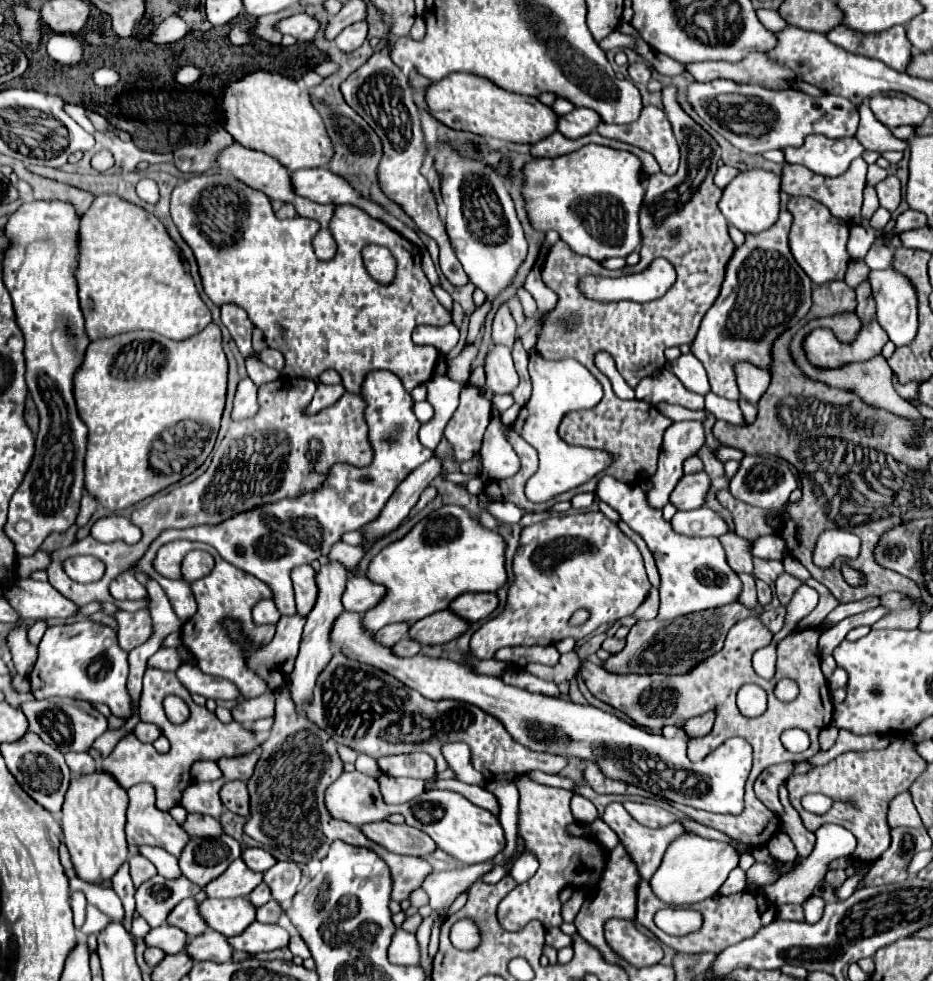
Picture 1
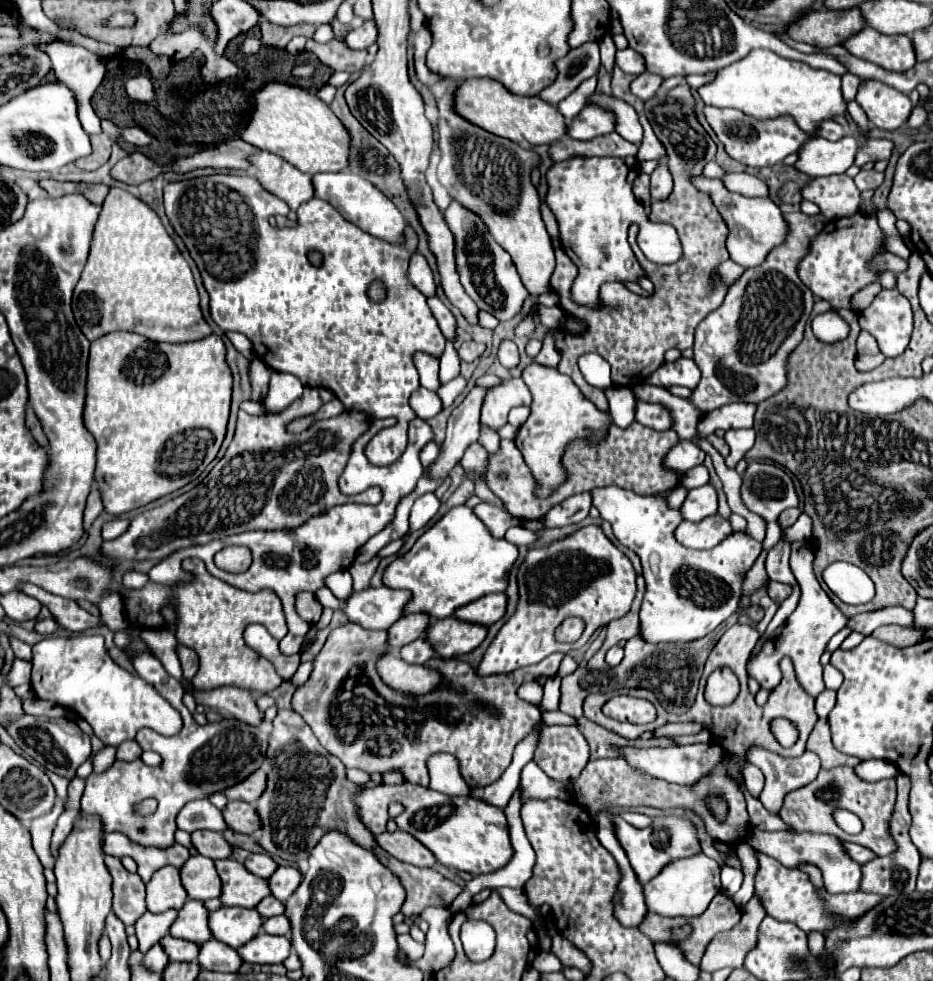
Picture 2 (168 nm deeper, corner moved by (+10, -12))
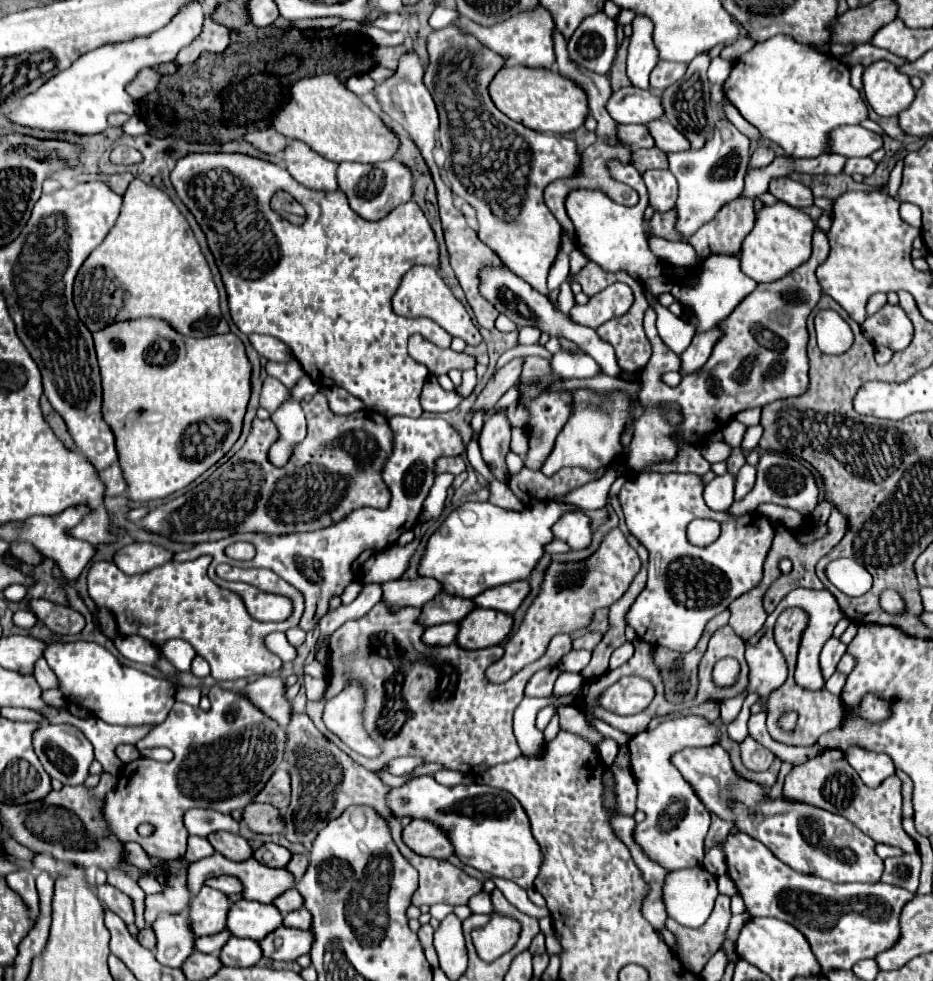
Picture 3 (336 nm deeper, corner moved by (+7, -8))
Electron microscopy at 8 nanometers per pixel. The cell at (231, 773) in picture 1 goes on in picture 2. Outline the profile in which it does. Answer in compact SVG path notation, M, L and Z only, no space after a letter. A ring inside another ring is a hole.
M259 768L255 774L251 774L245 782L227 788L225 796L229 800L243 800L243 802L251 802L255 804L257 798L261 798L261 794L265 792L265 778L267 778L267 768Z

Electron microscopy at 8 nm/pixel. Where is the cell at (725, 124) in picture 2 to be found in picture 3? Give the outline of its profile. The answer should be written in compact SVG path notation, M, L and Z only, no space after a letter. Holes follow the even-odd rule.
M758 146L754 152L752 152L752 158L750 158L750 164L754 168L760 168L760 166L768 166L772 160L774 160L774 150L768 148L768 146Z

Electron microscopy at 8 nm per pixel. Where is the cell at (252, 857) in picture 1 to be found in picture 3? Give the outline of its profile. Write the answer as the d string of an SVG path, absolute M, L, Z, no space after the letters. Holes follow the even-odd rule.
M262 844L256 852L254 852L254 858L270 868L284 868L288 864L288 860L292 858L292 854L278 846L278 844Z

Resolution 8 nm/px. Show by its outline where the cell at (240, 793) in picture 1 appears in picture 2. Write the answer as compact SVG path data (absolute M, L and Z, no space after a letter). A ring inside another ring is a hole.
M229 802L223 810L227 826L241 834L253 834L261 828L261 818L257 818L257 808L247 802Z

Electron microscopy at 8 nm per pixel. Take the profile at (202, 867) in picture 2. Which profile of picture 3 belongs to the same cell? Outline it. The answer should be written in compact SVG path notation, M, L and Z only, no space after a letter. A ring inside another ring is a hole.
M216 876L216 878L208 878L204 882L204 886L210 886L210 888L216 888L224 894L240 894L242 886L240 886L240 880L238 878L232 878L232 876Z

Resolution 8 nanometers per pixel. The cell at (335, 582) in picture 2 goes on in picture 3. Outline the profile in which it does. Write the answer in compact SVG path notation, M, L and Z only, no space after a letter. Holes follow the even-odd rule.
M416 536L416 540L408 546L394 546L390 550L378 552L374 555L373 564L370 570L363 573L362 580L364 582L386 582L386 580L396 580L402 576L402 572L408 566L410 556L414 554L416 546L418 546L420 536Z

